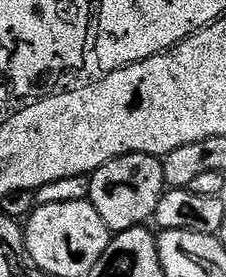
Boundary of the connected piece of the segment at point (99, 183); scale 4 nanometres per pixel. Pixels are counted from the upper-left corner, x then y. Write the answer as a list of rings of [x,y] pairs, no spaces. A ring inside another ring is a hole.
[[[143,153],[117,155],[88,176],[88,180],[89,204],[97,210],[99,217],[103,217],[113,233],[148,224],[167,190],[161,159]]]

